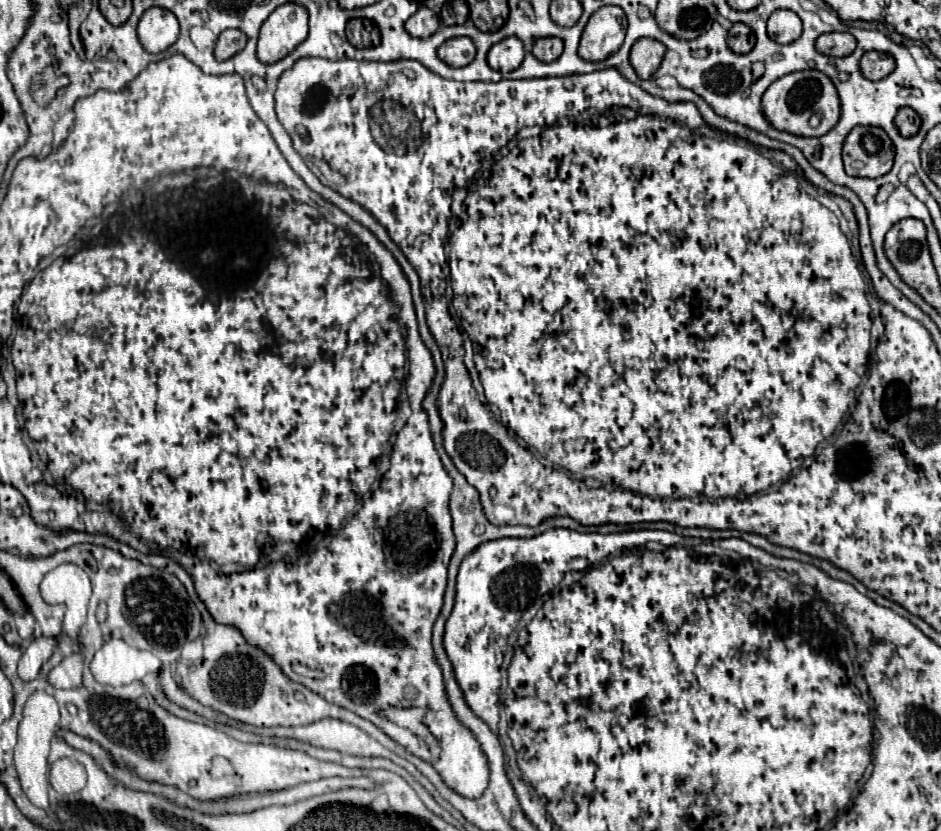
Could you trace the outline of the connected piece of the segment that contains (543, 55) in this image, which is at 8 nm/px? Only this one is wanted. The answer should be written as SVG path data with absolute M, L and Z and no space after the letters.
M538 38L532 46L532 54L540 62L554 62L562 54L562 40L560 38Z

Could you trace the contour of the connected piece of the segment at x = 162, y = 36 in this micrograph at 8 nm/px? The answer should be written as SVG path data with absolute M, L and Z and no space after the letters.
M150 8L140 18L138 38L150 54L160 54L178 40L178 20L168 10Z

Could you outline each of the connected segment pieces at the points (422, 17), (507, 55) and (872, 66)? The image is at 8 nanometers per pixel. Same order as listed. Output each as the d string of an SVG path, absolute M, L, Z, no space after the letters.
M420 6L418 12L404 22L406 32L414 38L428 38L438 30L438 26L440 26L440 18L430 8L424 6Z
M516 36L504 38L502 42L494 44L488 52L488 66L496 71L500 70L502 74L516 70L522 60L524 60L524 44Z
M866 52L860 58L860 72L868 78L868 80L882 80L886 78L892 70L894 70L894 58L890 54L882 54L882 52Z

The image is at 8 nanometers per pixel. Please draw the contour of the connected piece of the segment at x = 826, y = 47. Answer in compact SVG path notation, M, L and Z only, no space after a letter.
M830 32L830 34L822 34L816 40L816 50L824 56L850 56L856 48L856 38L848 32Z

